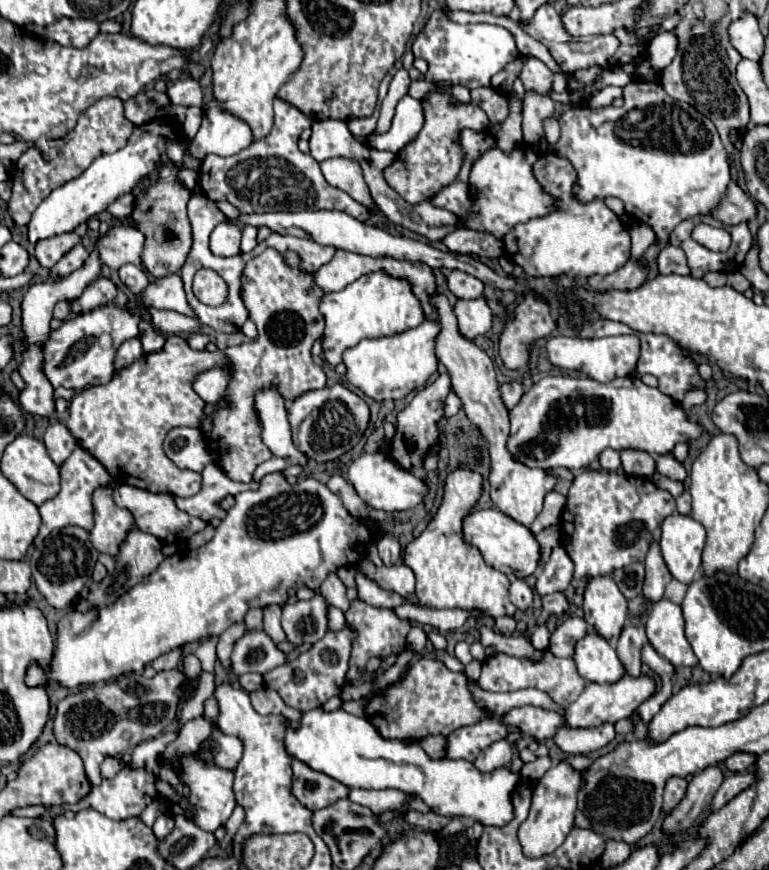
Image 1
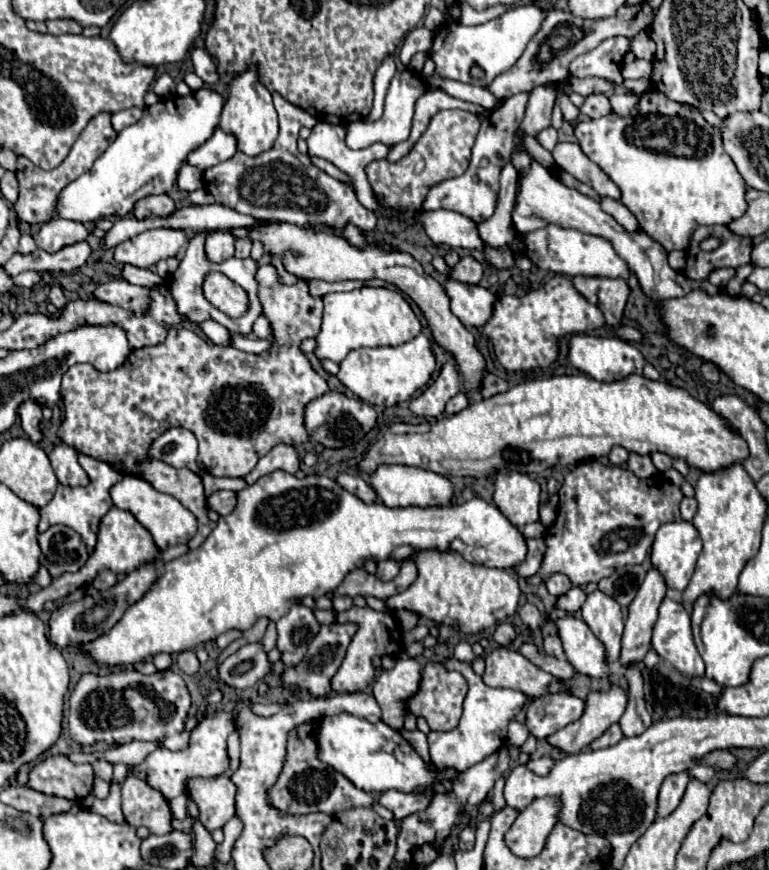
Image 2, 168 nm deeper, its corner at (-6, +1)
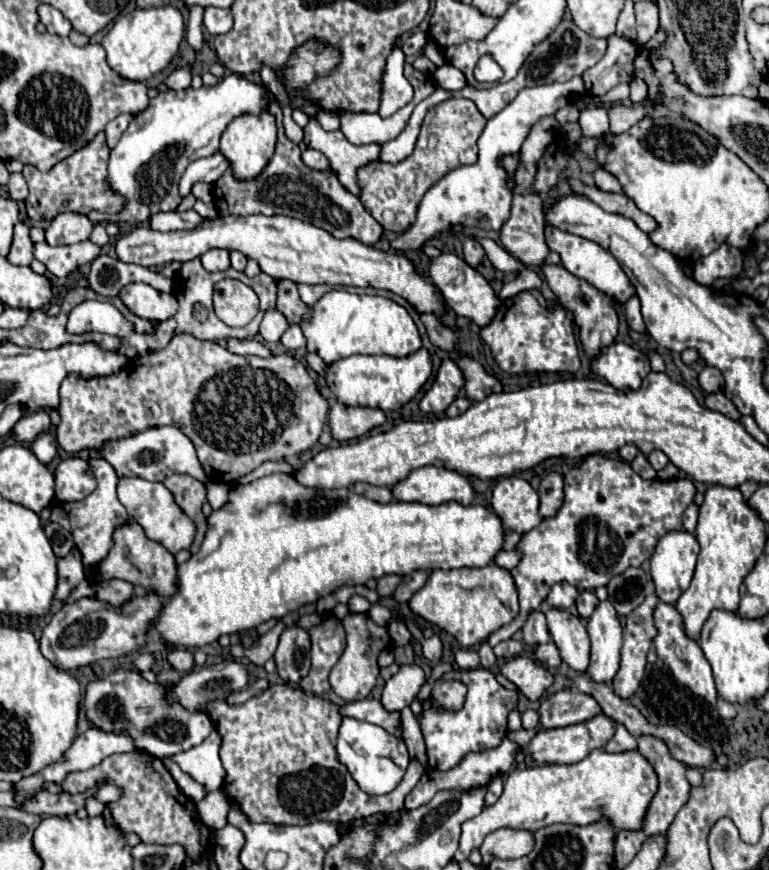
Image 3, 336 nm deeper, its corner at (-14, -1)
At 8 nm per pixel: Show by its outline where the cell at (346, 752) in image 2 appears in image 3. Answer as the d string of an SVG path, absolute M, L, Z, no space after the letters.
M352 717L342 719L336 751L338 751L338 761L348 767L348 771L354 777L354 781L358 783L358 787L368 795L386 795L386 793L394 791L396 785L402 781L404 769L410 761L406 745L402 745L402 739L394 739L394 737L388 739L386 729L366 723L366 721L352 719Z

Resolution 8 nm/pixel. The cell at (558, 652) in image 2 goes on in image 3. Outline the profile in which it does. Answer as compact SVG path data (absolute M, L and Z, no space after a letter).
M548 641L544 645L538 645L536 649L536 659L544 665L544 667L560 667L562 665L562 657L560 651L556 647L554 641Z

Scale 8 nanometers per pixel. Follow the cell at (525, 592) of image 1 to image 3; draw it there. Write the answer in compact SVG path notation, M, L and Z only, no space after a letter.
M532 611L522 627L522 639L526 645L540 645L550 641L546 615L542 611Z

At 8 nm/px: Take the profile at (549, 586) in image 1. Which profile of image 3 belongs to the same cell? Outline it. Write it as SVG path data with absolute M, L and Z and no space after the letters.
M556 583L556 585L550 589L546 601L548 601L552 607L568 609L568 607L574 605L576 597L578 597L578 589L576 589L576 587L572 587L572 585L568 585L568 583Z

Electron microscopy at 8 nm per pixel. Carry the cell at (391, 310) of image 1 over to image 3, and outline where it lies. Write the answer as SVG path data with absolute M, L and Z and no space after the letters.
M330 291L312 309L312 321L302 323L300 327L308 341L308 351L318 353L328 365L354 353L406 357L422 347L420 333L410 313L388 297Z

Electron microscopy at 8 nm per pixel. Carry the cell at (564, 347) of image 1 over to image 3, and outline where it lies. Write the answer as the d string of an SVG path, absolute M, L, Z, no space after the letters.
M612 343L592 359L592 371L616 389L634 391L650 373L650 361L642 351L626 343Z

